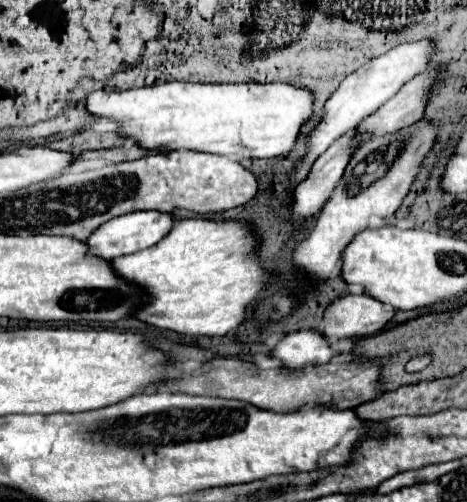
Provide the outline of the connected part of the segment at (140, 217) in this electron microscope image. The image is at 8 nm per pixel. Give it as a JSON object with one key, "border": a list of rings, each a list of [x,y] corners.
{"border":[[[134,211],[134,213],[126,213],[122,217],[114,217],[114,221],[106,221],[106,225],[100,225],[94,233],[90,233],[90,237],[86,237],[84,243],[88,245],[90,255],[102,257],[102,259],[114,259],[114,257],[136,253],[140,249],[156,245],[164,235],[168,235],[172,225],[174,225],[174,221],[172,221],[172,215],[168,215],[168,213]]]}

